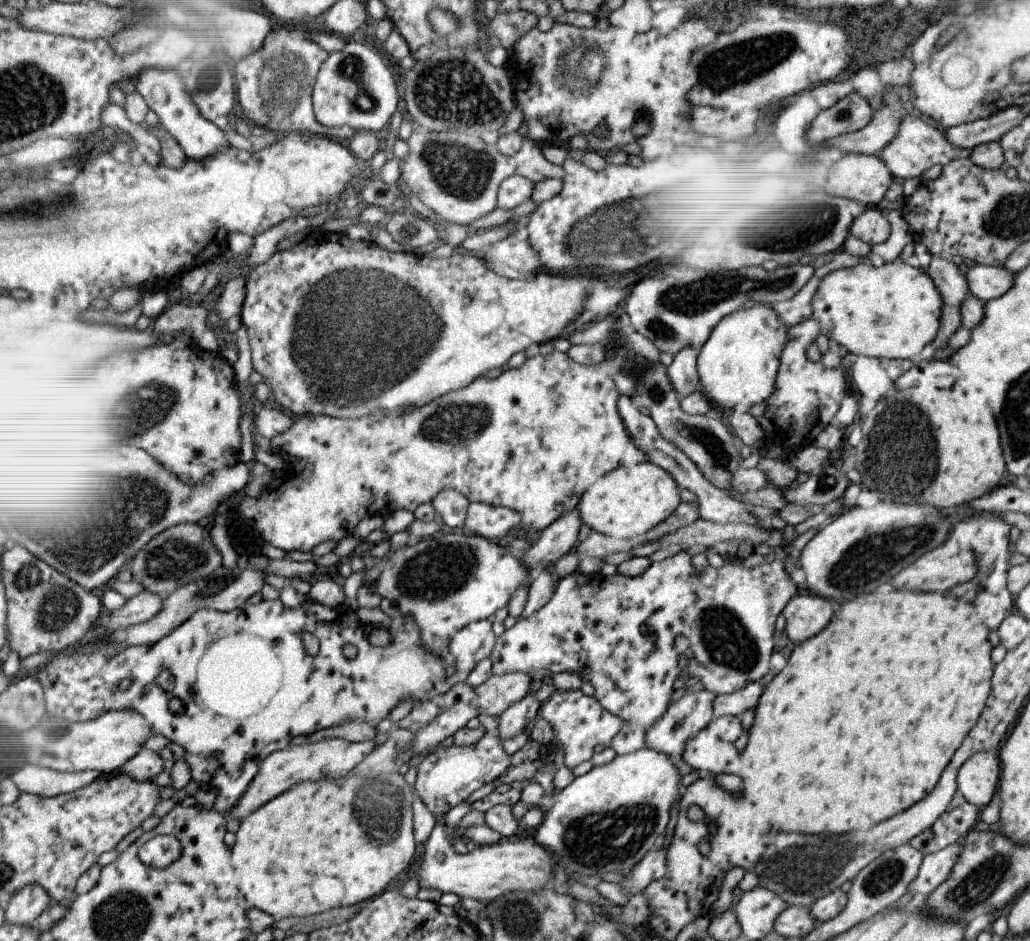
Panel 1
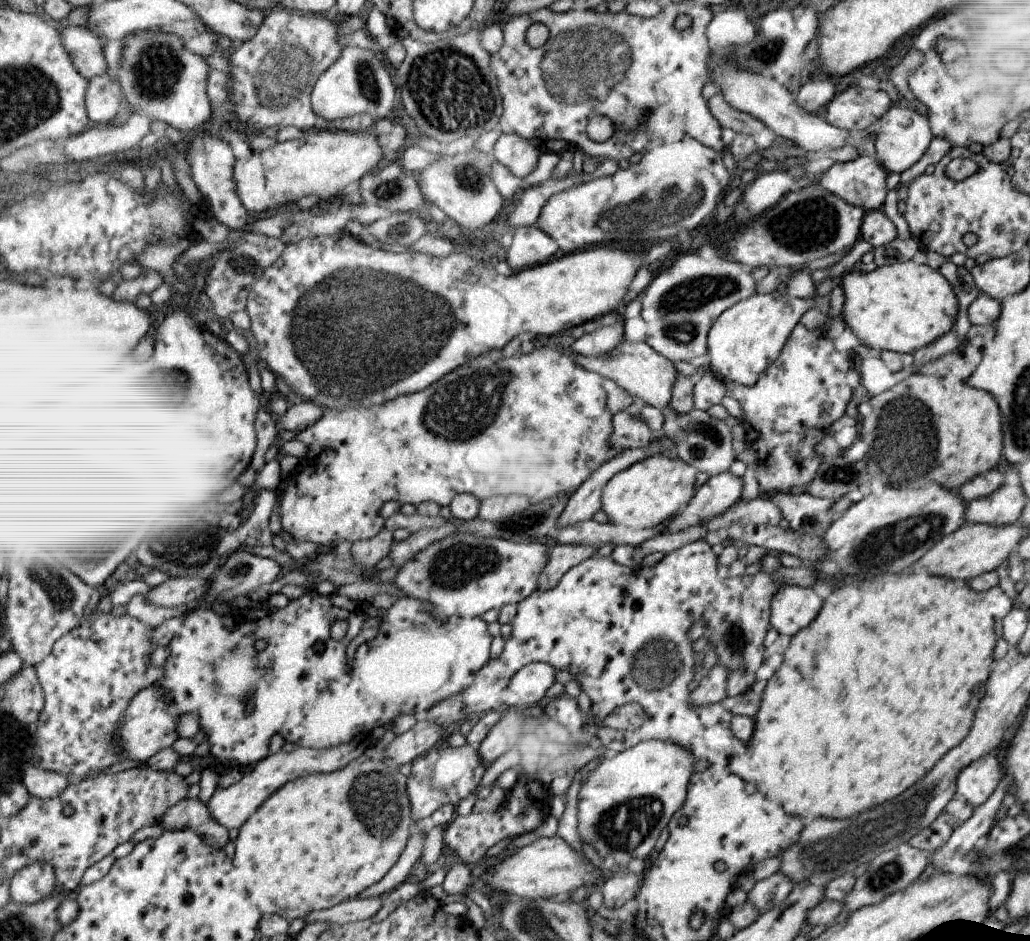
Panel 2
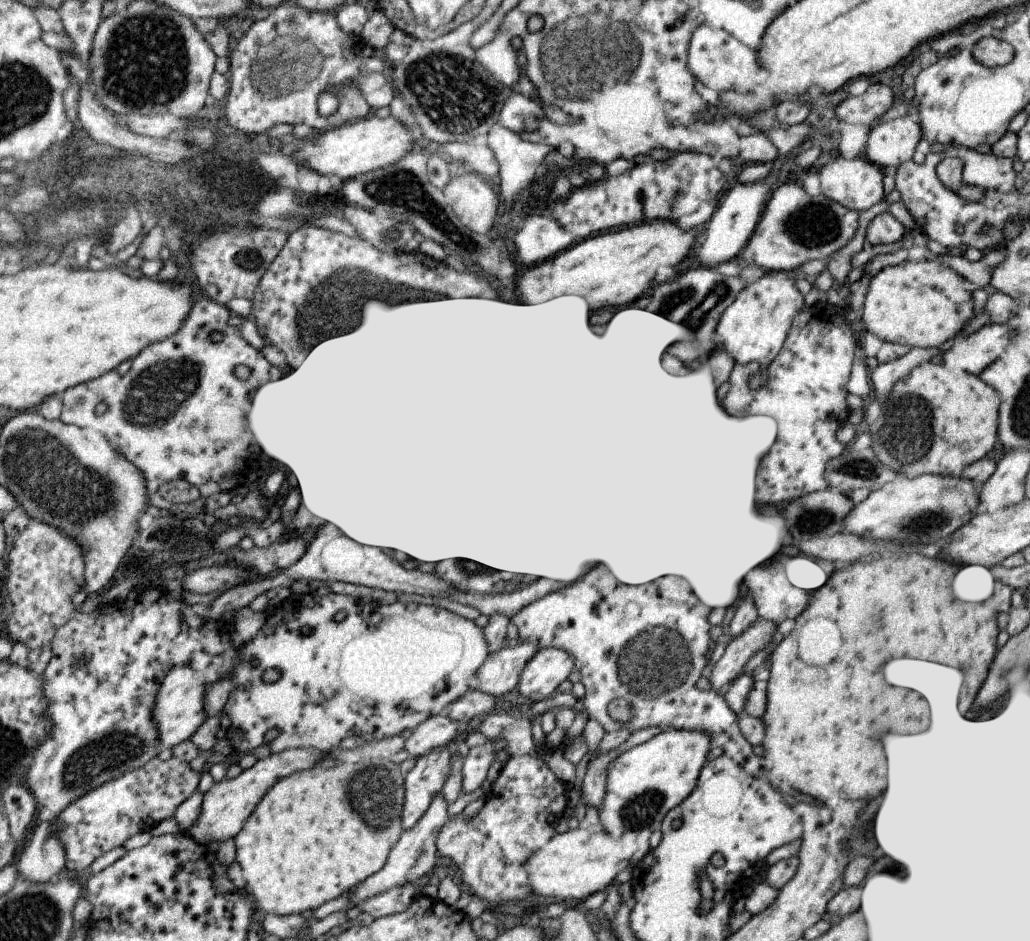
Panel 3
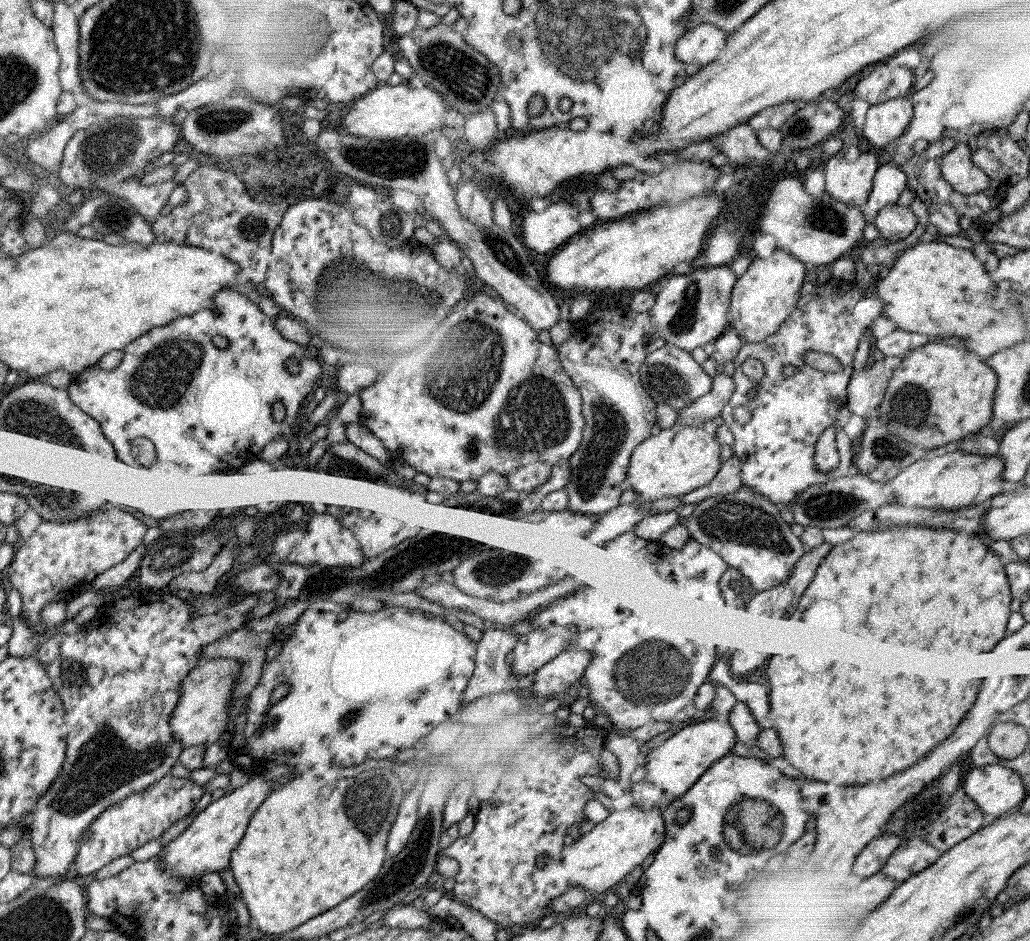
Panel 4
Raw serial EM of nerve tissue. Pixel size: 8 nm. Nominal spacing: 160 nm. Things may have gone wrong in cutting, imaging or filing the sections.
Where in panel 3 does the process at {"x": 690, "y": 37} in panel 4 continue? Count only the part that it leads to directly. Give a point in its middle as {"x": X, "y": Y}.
{"x": 714, "y": 57}

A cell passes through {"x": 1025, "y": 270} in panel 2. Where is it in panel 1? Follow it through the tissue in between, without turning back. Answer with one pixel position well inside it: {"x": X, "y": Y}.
{"x": 986, "y": 282}

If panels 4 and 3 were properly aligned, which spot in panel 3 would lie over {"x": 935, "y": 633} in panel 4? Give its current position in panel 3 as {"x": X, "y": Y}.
{"x": 932, "y": 644}

